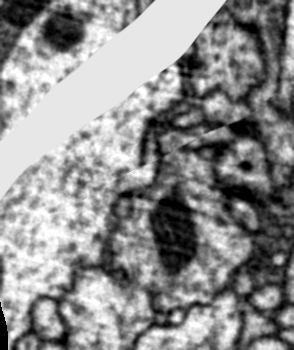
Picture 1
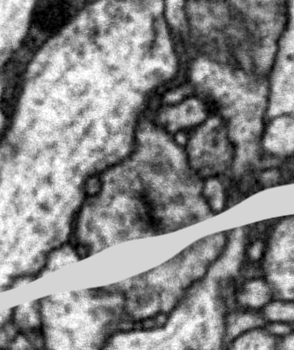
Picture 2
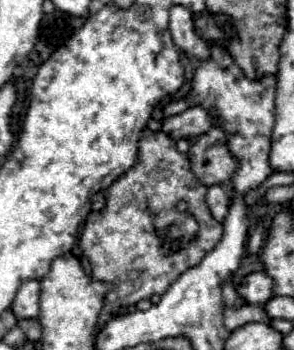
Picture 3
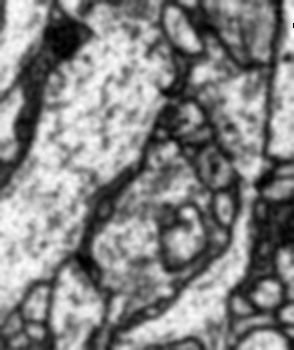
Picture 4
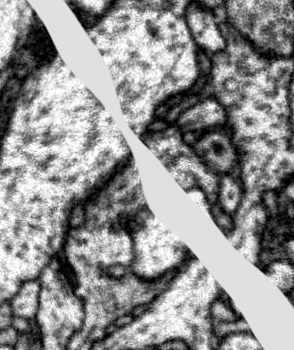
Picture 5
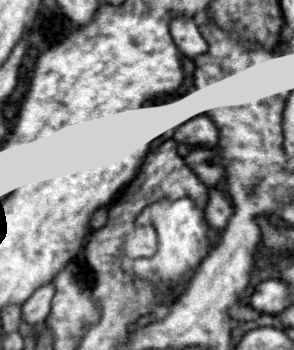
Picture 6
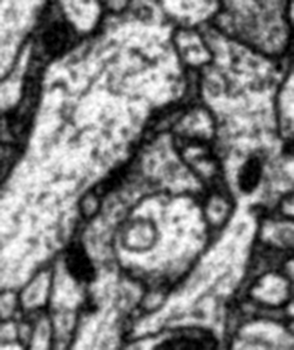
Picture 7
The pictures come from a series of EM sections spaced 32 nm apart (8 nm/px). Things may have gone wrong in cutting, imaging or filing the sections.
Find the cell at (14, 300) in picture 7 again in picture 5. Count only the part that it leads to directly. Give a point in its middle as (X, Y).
(3, 318)

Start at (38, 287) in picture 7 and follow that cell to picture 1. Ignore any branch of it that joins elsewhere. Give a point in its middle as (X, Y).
(47, 325)

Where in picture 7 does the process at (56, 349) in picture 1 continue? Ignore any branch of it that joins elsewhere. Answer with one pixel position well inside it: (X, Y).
(7, 331)

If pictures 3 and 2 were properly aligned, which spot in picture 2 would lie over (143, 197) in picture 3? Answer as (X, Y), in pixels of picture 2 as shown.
(139, 186)

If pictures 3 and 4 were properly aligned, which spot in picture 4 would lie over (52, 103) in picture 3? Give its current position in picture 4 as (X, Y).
(59, 109)

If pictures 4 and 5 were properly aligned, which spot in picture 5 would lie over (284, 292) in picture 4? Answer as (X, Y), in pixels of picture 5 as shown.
(293, 274)

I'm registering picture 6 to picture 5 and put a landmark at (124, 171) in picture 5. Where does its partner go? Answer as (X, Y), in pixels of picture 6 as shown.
(139, 177)

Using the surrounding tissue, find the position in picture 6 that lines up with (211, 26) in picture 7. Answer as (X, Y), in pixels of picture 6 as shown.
(207, 16)

